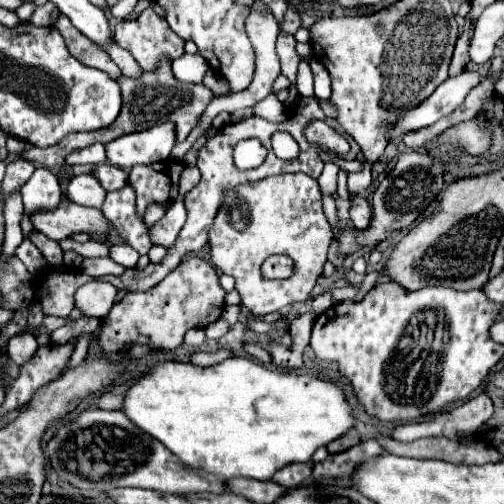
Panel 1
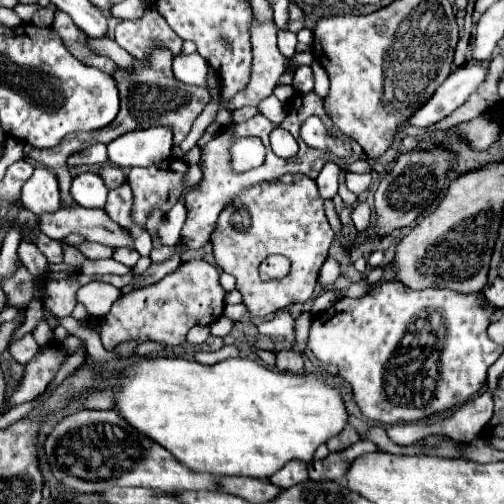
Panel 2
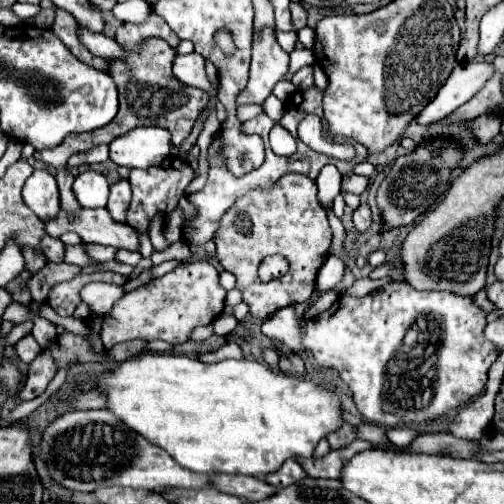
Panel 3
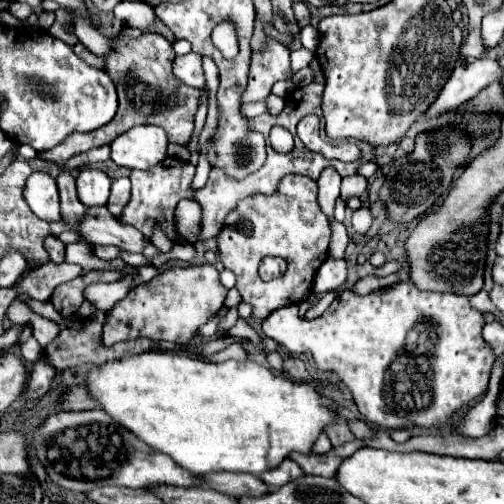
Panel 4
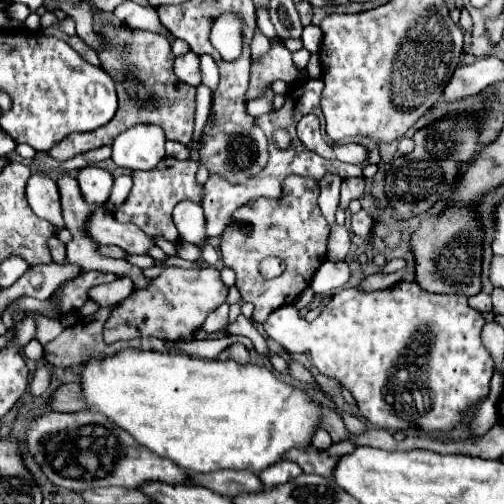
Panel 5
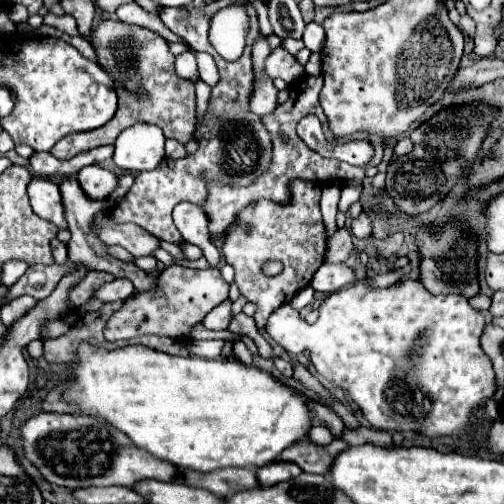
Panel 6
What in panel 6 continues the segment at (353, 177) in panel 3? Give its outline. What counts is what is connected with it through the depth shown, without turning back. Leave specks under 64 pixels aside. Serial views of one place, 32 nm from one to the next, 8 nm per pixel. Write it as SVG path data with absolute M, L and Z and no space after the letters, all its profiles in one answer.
M356 180L342 184L342 198L340 198L340 212L342 214L348 214L350 204L360 200L360 192L362 192L362 184L356 182Z

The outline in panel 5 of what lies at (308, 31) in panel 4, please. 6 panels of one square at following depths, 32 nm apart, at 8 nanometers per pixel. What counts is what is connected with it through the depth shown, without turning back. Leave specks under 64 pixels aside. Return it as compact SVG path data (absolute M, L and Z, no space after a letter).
M316 24L306 26L302 34L302 42L304 42L304 48L308 48L310 52L318 52L322 44L322 30Z

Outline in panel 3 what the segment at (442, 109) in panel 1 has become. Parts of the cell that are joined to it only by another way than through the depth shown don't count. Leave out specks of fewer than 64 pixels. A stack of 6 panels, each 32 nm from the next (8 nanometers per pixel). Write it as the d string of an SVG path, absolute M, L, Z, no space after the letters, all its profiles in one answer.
M472 60L456 64L450 78L438 90L436 98L416 116L418 124L430 124L452 114L492 78L492 72L494 66L490 60Z

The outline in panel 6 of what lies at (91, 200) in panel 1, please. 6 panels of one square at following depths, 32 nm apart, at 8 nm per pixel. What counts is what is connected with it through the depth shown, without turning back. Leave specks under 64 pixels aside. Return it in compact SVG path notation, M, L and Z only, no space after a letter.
M92 164L78 172L78 182L82 190L86 192L86 196L94 200L102 200L102 198L108 198L116 190L118 176L106 168Z

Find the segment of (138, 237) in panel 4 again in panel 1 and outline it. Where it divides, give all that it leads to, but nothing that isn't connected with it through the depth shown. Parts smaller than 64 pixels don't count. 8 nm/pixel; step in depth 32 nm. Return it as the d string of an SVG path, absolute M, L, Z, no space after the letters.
M64 200L56 210L34 212L32 224L38 232L46 234L52 240L62 240L76 232L88 232L94 240L100 240L108 246L124 244L124 240L112 232L112 224L104 220L104 214L100 210L84 208L68 200Z

